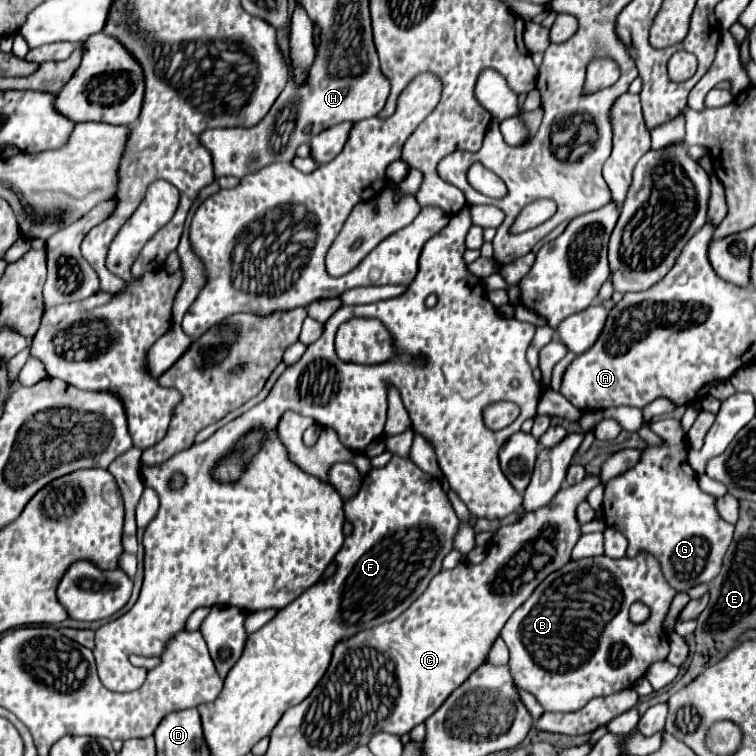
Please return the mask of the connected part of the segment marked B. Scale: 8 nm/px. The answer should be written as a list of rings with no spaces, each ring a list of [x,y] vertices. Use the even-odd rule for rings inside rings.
[[[646,554],[636,558],[582,558],[570,560],[560,570],[552,572],[534,594],[510,616],[506,626],[500,632],[500,638],[510,650],[510,674],[514,684],[522,690],[534,694],[538,704],[546,712],[578,712],[592,698],[612,696],[626,688],[632,688],[638,678],[642,678],[650,664],[664,660],[668,656],[668,636],[662,628],[662,620],[670,608],[676,590],[672,590],[658,562]],[[632,602],[644,602],[650,608],[650,618],[642,624],[634,624],[628,618],[628,608]]]

